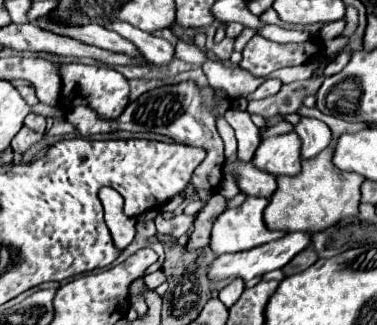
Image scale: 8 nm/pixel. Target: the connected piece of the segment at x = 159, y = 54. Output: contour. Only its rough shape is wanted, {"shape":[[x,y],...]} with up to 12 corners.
{"shape":[[105,25],[131,41],[155,65],[167,65],[175,47],[129,25]]}

